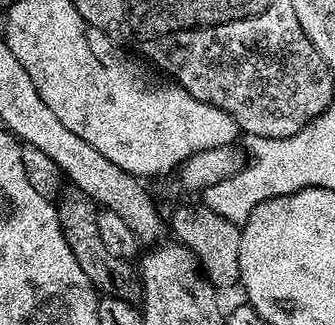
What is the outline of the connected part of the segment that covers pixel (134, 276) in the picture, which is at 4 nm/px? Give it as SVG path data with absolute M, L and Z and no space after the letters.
M64 186L61 187L55 206L60 225L66 234L66 242L70 242L70 250L74 250L74 258L78 258L78 266L82 266L82 274L90 278L97 293L106 296L121 296L124 300L133 302L139 301L142 289L137 269L129 261L110 254L110 250L102 246L102 237L98 235L98 222L96 221L98 205L82 190Z

